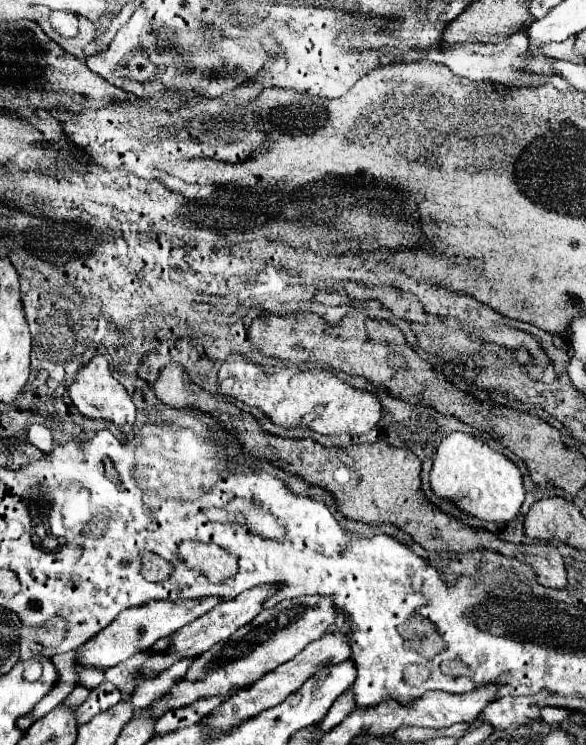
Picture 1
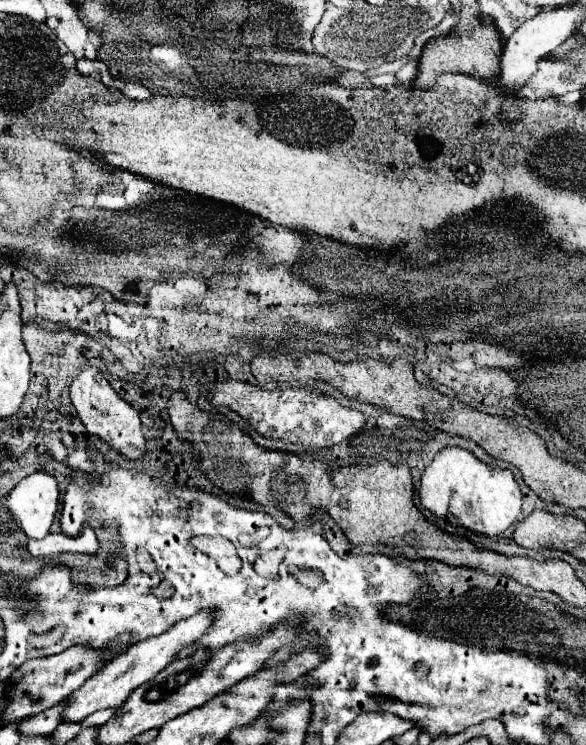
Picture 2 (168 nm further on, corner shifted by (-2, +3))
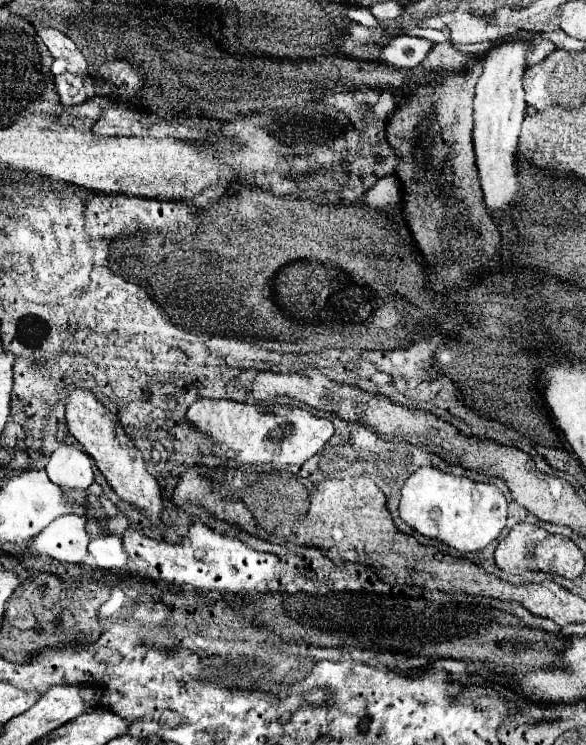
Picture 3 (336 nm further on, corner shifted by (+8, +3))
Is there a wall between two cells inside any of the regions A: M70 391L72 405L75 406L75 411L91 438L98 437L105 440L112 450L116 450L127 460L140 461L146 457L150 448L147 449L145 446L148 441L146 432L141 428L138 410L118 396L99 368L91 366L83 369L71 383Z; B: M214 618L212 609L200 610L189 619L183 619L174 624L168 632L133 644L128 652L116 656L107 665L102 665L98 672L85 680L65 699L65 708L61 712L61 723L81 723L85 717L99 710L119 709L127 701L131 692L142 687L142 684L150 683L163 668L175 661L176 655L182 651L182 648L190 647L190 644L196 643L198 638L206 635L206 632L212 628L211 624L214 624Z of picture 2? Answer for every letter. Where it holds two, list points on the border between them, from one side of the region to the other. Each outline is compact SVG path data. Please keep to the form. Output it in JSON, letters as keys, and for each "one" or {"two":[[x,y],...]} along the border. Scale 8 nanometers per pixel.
{"A":"one","B":"one"}

